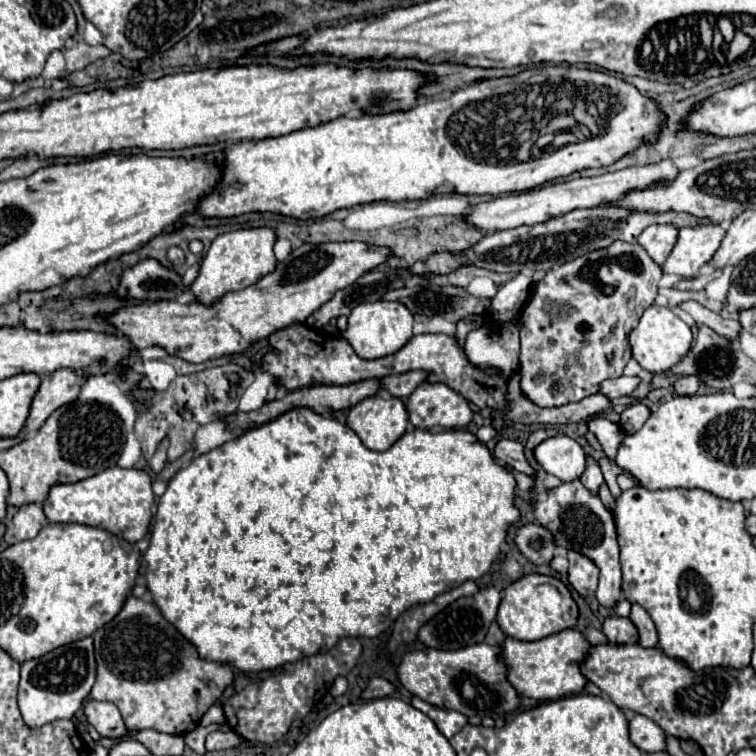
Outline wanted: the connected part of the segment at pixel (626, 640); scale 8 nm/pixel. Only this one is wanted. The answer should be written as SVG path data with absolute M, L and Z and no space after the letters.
M610 616L602 624L602 632L612 644L636 644L638 642L638 630L628 618Z

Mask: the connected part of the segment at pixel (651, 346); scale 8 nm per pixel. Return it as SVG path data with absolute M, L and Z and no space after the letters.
M650 306L644 310L638 326L630 332L628 342L632 346L632 358L644 370L658 374L658 372L670 370L674 364L678 364L686 356L686 352L690 350L690 342L692 342L692 330L670 308Z

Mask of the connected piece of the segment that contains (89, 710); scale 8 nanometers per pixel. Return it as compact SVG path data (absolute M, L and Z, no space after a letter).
M88 700L84 706L84 716L86 716L86 722L92 724L96 728L96 732L104 738L128 736L128 728L124 726L122 716L112 702Z

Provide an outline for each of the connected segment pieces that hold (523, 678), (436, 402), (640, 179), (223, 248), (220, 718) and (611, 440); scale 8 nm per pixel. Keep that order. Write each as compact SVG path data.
M566 628L534 642L506 638L506 642L502 644L502 658L510 668L508 680L520 696L528 696L534 700L558 700L564 696L580 694L584 690L588 680L580 672L580 666L584 664L590 648L592 644L588 644L578 628Z
M442 382L420 384L406 402L408 420L414 428L464 428L472 420L468 402Z
M662 160L646 166L634 166L634 168L602 174L596 178L574 178L568 182L546 184L522 194L508 194L504 198L482 202L470 214L466 214L466 220L484 232L506 230L506 228L516 228L524 224L540 224L578 208L594 208L606 202L616 202L618 198L622 198L622 194L626 194L626 190L646 190L646 186L654 186L654 182L672 182L678 176L678 172L680 170L672 164L672 160Z
M268 226L220 234L212 242L208 254L202 258L200 274L194 280L194 284L190 286L190 290L196 294L196 298L200 302L212 304L226 292L242 290L250 284L258 282L258 278L270 274L276 268L276 260L274 260L274 252L272 252L274 238L276 238L276 232L274 232L274 228L268 228Z
M218 704L210 706L210 710L208 710L208 712L202 716L202 720L200 720L202 726L208 726L208 724L212 724L212 722L224 722L224 712L222 712L222 706L218 706Z
M592 418L592 420L588 422L588 430L600 440L602 450L606 452L606 456L608 456L610 462L614 464L618 446L620 446L622 438L626 436L626 434L622 432L622 428L620 428L616 422L610 422L610 420L606 420L606 418Z

